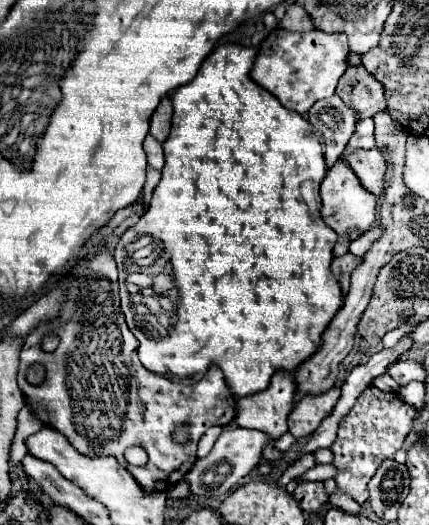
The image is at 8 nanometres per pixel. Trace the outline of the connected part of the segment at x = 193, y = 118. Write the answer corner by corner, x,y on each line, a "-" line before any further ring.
227,44
227,46
219,46
199,68
195,80
191,80
189,84
181,86
175,90
175,94
171,96
173,100
173,126
171,126
171,134
163,144
165,150
165,166
161,170
161,180
153,190
153,198
149,202
147,212
139,218
137,224
133,224
121,238
119,238
119,250
125,248
125,244
135,242
139,236
149,234
155,240
161,240
163,248
167,250
167,254
171,256
171,266
173,266
173,276
175,276
175,286
179,288
179,300
177,300
177,324
169,330
169,334
161,340
153,340
149,338
139,326
137,326
137,316
133,312
133,302
131,296
125,288
125,270
121,268
119,274
119,296
121,296
121,310
125,314
127,326
129,330
135,334
135,338
139,340
139,360
141,364
151,370
153,374
165,376
165,378
201,378
211,364
219,364
225,376
227,386
231,388
231,392
235,396
249,396
255,392
261,392
263,388
269,386
269,380
275,372
293,372
301,362
305,362
311,354
315,354
315,350
319,350
319,342
321,342
321,334
323,330
329,326
333,314
343,306
343,294
341,294
341,286
337,282
337,278
331,274
331,260
333,260
333,246
337,242
337,234
335,230
331,230
329,226
325,226
325,222
321,218
311,218
309,216
309,208
305,204
303,198
297,198
301,182
303,180
317,180
319,176
325,176
325,160
323,160
323,152
321,152
321,144
317,140
317,136
313,134
311,124
297,112
287,110
281,106
281,102
269,94
267,90
263,90
261,86
257,86
255,82
251,82
249,78
249,70
253,66
255,60
255,50
253,48
243,48
237,44

